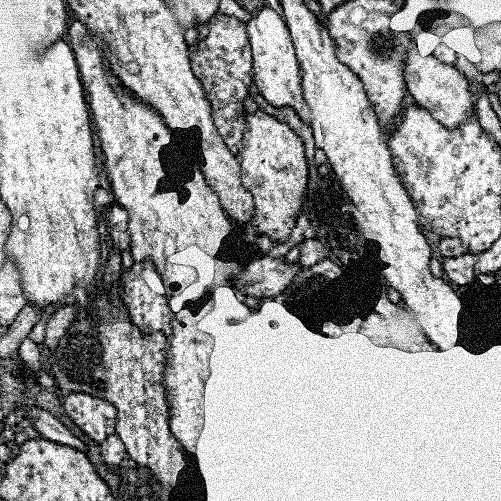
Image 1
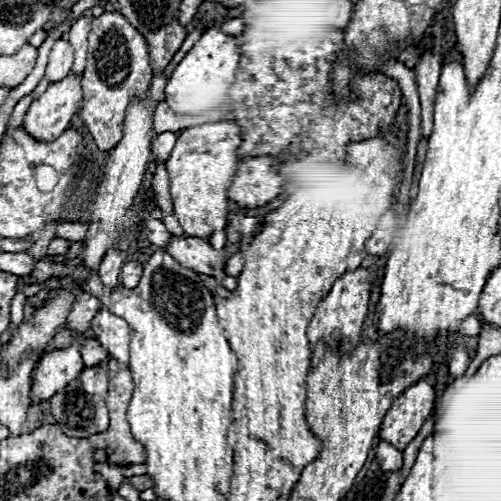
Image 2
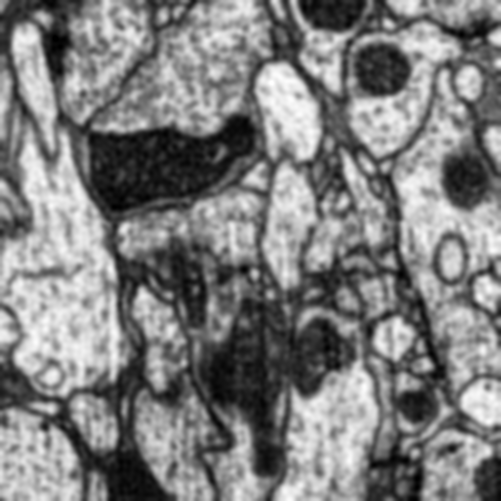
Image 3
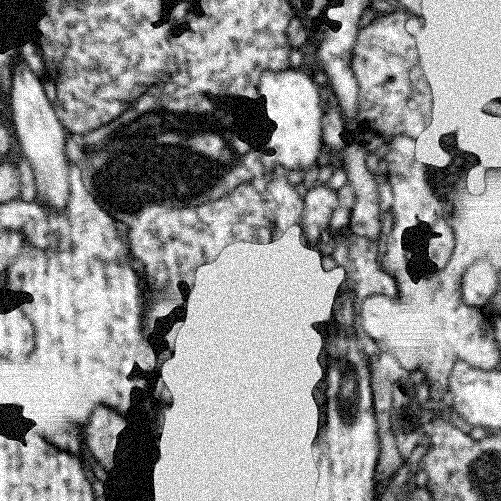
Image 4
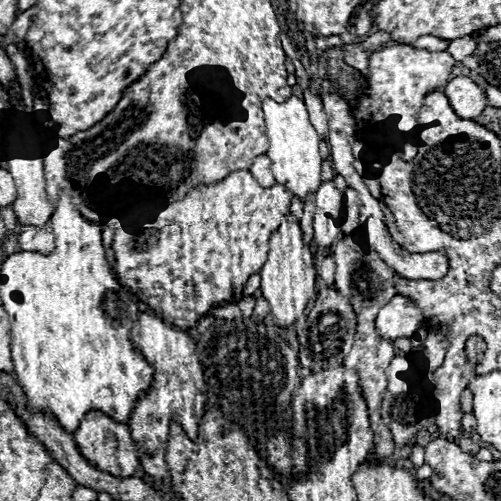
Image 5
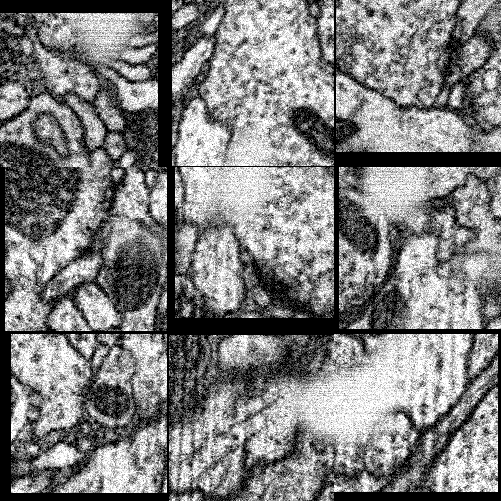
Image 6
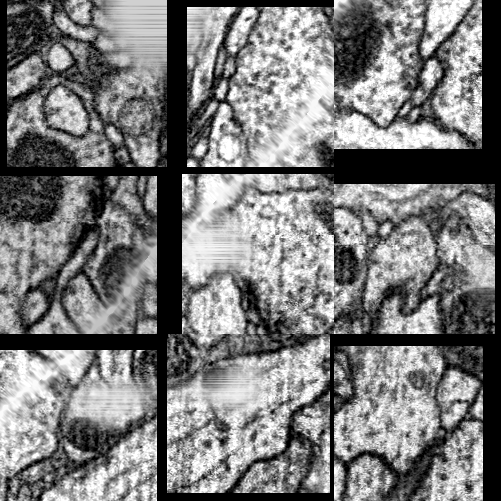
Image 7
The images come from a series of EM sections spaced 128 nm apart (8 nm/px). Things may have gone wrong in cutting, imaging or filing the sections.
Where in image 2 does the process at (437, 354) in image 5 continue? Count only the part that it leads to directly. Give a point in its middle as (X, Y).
(91, 354)

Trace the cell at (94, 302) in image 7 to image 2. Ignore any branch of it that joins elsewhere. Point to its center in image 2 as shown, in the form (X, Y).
(110, 330)

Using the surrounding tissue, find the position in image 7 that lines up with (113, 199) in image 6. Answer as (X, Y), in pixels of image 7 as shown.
(106, 203)

